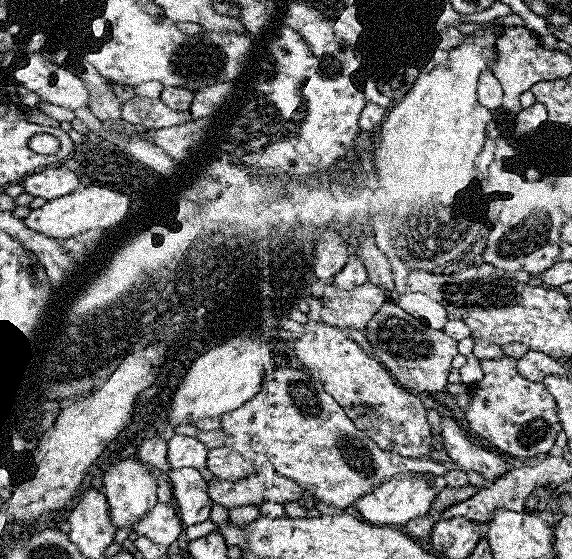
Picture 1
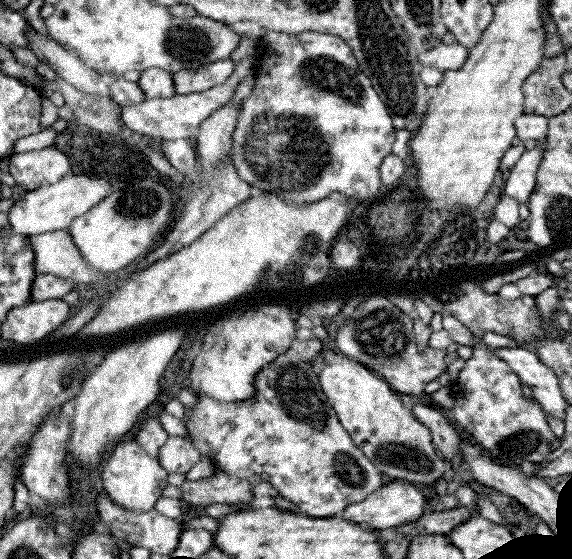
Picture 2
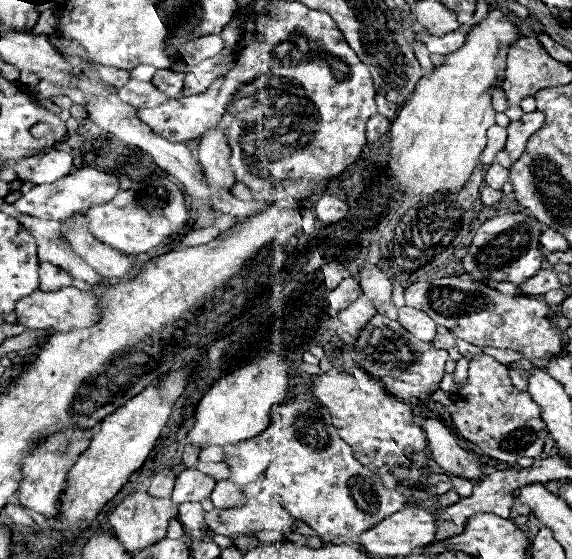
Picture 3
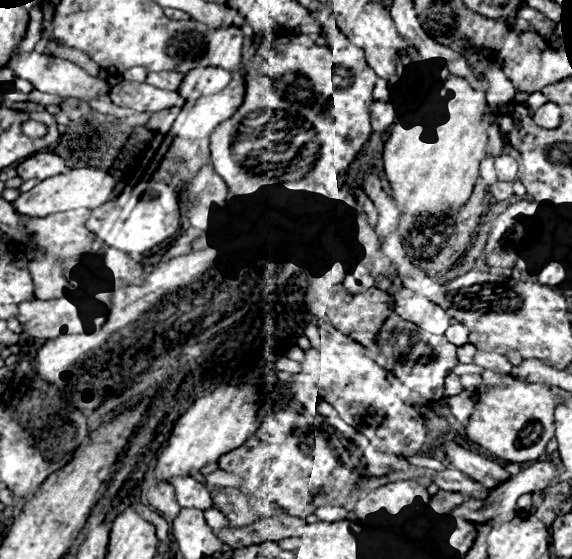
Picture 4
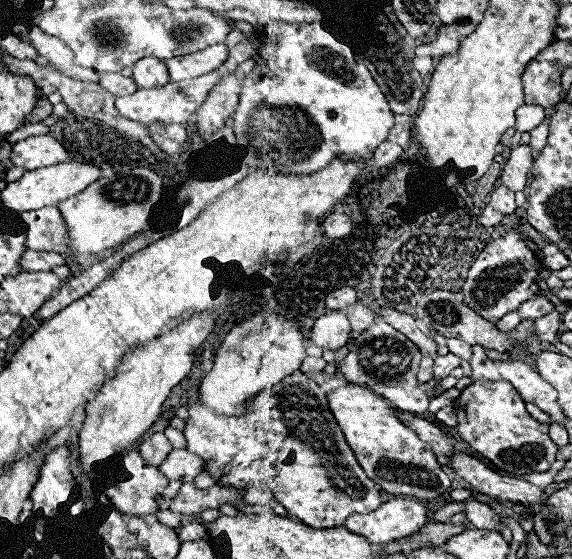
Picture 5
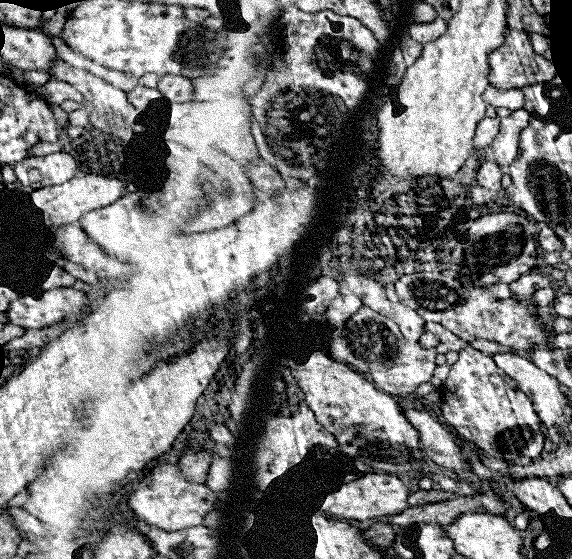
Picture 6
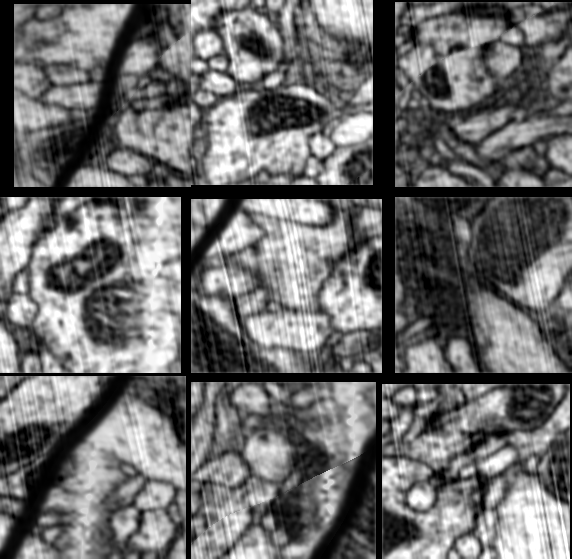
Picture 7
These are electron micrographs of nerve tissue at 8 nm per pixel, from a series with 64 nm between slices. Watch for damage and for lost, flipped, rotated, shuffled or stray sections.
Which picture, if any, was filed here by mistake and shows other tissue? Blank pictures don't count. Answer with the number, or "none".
none

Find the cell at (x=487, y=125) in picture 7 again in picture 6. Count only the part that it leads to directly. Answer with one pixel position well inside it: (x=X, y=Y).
(x=435, y=440)

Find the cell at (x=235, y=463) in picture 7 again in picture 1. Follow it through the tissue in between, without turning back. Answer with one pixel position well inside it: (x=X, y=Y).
(x=354, y=275)

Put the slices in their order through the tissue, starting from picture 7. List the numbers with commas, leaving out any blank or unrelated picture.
7, 4, 1, 3, 6, 2, 5

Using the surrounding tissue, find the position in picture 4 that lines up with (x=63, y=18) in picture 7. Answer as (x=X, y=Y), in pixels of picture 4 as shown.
(x=165, y=21)

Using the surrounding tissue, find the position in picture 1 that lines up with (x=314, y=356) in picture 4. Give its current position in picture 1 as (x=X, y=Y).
(x=311, y=314)

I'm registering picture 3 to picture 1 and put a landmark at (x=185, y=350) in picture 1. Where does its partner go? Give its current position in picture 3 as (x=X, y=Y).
(x=194, y=387)

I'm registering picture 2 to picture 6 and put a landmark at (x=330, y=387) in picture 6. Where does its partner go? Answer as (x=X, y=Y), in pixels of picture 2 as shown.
(x=347, y=386)

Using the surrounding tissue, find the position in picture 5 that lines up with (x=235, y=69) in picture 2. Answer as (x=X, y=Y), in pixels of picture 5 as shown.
(x=232, y=53)

